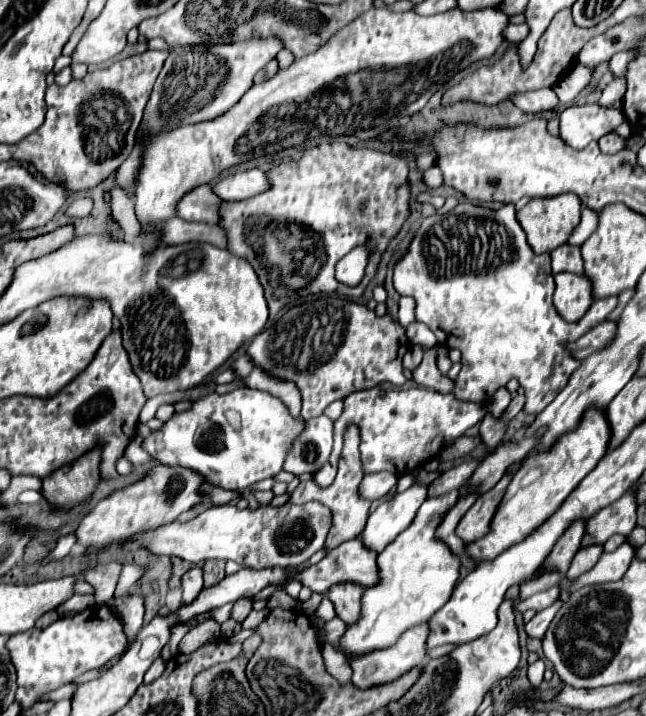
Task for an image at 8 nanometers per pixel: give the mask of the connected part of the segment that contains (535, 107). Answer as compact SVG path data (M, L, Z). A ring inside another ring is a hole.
M544 88L542 92L523 92L511 96L511 102L521 108L525 114L537 114L537 112L547 112L553 110L559 102L557 94L552 88Z

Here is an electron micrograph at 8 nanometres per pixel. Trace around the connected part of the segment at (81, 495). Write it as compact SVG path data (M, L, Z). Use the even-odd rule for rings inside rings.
M93 448L93 452L87 452L85 456L81 456L81 460L65 464L65 468L49 474L43 480L41 494L59 508L73 508L75 504L85 500L97 486L101 478L99 462L101 448Z

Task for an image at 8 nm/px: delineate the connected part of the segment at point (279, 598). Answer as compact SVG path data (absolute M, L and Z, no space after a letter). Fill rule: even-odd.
M279 590L279 592L275 592L271 598L269 598L269 602L267 602L267 608L269 610L273 610L273 608L293 608L295 606L295 600L285 592L285 590Z

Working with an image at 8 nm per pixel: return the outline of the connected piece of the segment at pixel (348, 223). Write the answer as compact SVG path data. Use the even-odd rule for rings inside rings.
M329 142L307 148L299 160L281 162L267 172L271 188L239 202L223 202L219 210L219 226L229 236L227 250L239 258L245 258L257 272L261 286L265 288L265 300L269 304L269 324L277 320L281 308L313 298L317 294L339 294L345 298L359 298L371 278L375 276L377 262L387 242L397 234L409 216L409 164L403 156L385 154L367 148L351 148L345 142ZM367 244L373 254L369 258L365 278L357 286L339 284L335 278L335 264L355 246Z

